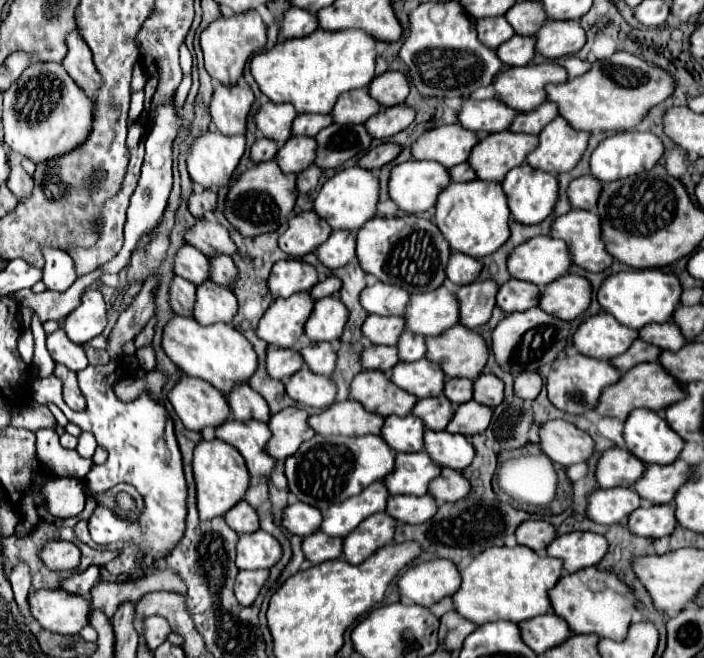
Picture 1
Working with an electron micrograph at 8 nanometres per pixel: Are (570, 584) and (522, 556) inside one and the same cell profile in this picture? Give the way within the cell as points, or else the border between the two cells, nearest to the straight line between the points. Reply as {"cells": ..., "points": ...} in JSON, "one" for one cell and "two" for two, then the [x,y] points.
{"cells":"two","points":[[552,610],[548,592],[553,587],[555,587],[555,585],[559,582],[559,579],[563,576],[563,574]]}

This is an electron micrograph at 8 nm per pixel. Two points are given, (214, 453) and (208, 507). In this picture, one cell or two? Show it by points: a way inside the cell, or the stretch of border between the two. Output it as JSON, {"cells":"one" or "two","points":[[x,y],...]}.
{"cells":"one","points":[[213,480]]}

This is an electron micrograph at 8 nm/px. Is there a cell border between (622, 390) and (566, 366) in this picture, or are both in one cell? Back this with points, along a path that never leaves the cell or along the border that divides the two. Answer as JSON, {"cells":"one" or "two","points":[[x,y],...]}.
{"cells":"two","points":[[594,410],[594,408],[597,406],[602,390],[605,387],[608,387],[609,385],[616,383],[621,378],[621,374]]}

